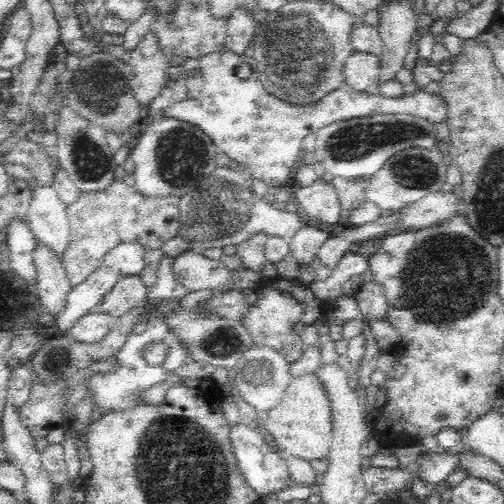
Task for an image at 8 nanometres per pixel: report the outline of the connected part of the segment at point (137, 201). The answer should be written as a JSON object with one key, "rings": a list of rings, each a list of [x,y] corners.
{"rings":[[[121,179],[115,181],[105,190],[105,193],[87,192],[71,205],[67,205],[69,218],[70,244],[63,258],[63,266],[67,272],[69,283],[76,286],[84,282],[91,272],[102,264],[104,255],[124,240],[136,238],[148,249],[160,249],[164,242],[179,234],[180,197],[173,194],[166,196],[144,196],[135,185],[129,186]]]}

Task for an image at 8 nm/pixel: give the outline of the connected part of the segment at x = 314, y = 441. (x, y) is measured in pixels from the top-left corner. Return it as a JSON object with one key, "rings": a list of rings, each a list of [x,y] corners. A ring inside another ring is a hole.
{"rings":[[[312,374],[293,378],[278,406],[263,416],[268,431],[286,454],[298,456],[308,462],[327,458],[333,440],[330,401],[324,387]]]}

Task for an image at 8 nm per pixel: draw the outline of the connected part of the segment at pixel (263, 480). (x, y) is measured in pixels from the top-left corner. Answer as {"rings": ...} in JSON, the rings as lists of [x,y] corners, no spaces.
{"rings":[[[243,422],[234,425],[230,437],[232,437],[237,467],[248,486],[259,497],[278,495],[293,485],[286,461],[279,454],[273,453],[265,440],[253,428]]]}

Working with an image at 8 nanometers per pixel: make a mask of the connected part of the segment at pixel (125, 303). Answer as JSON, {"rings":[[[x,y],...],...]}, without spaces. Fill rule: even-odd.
{"rings":[[[140,275],[120,279],[114,289],[100,303],[98,310],[118,319],[139,306],[145,298],[148,286]]]}

